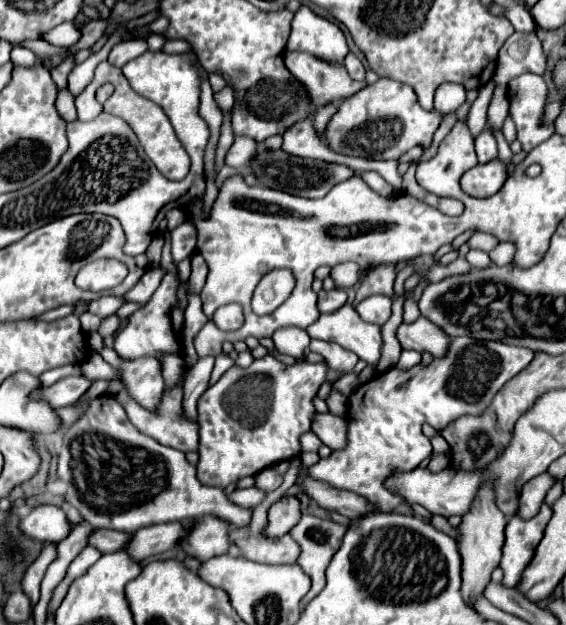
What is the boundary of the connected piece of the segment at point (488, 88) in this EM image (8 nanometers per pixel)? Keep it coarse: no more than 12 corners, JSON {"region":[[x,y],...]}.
{"region":[[494,82],[480,88],[466,124],[474,136],[486,128],[486,110]]}

